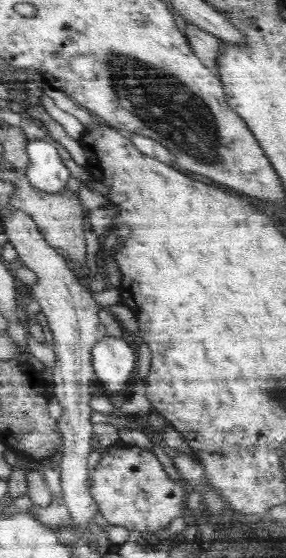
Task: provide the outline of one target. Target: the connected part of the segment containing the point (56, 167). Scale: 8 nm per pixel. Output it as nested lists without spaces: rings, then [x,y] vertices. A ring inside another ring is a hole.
[[[35,138],[27,145],[29,166],[25,168],[25,176],[37,191],[42,194],[56,194],[67,186],[71,177],[55,143],[49,138]]]

